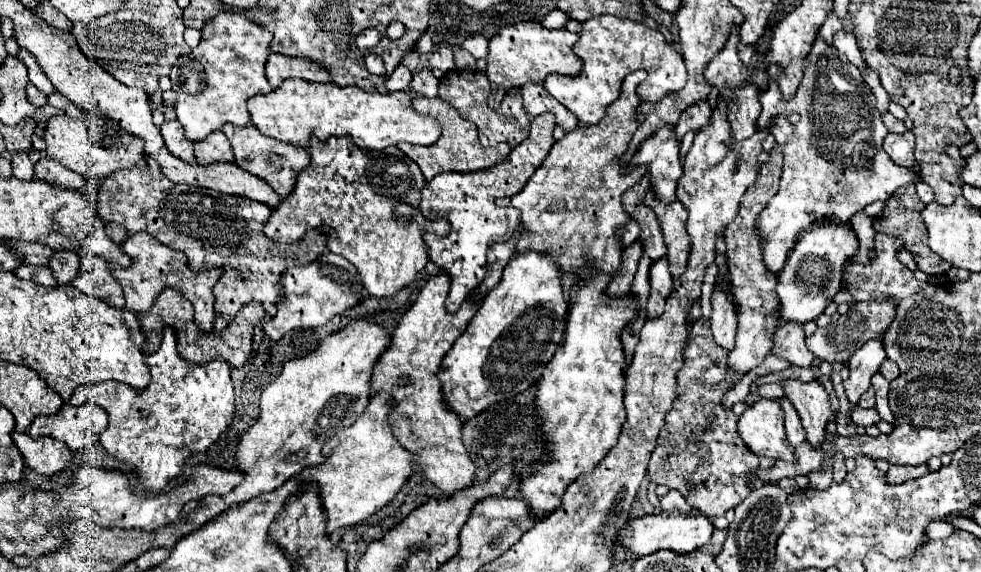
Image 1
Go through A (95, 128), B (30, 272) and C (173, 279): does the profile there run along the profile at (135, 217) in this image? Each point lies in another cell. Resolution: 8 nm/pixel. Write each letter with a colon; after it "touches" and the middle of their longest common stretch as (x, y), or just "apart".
A: touches (124, 169)
B: apart
C: touches (179, 250)

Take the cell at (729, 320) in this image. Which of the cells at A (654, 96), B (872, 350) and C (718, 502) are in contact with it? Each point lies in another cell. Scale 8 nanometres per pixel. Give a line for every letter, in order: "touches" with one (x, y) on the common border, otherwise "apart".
A: apart
B: apart
C: touches (713, 338)

